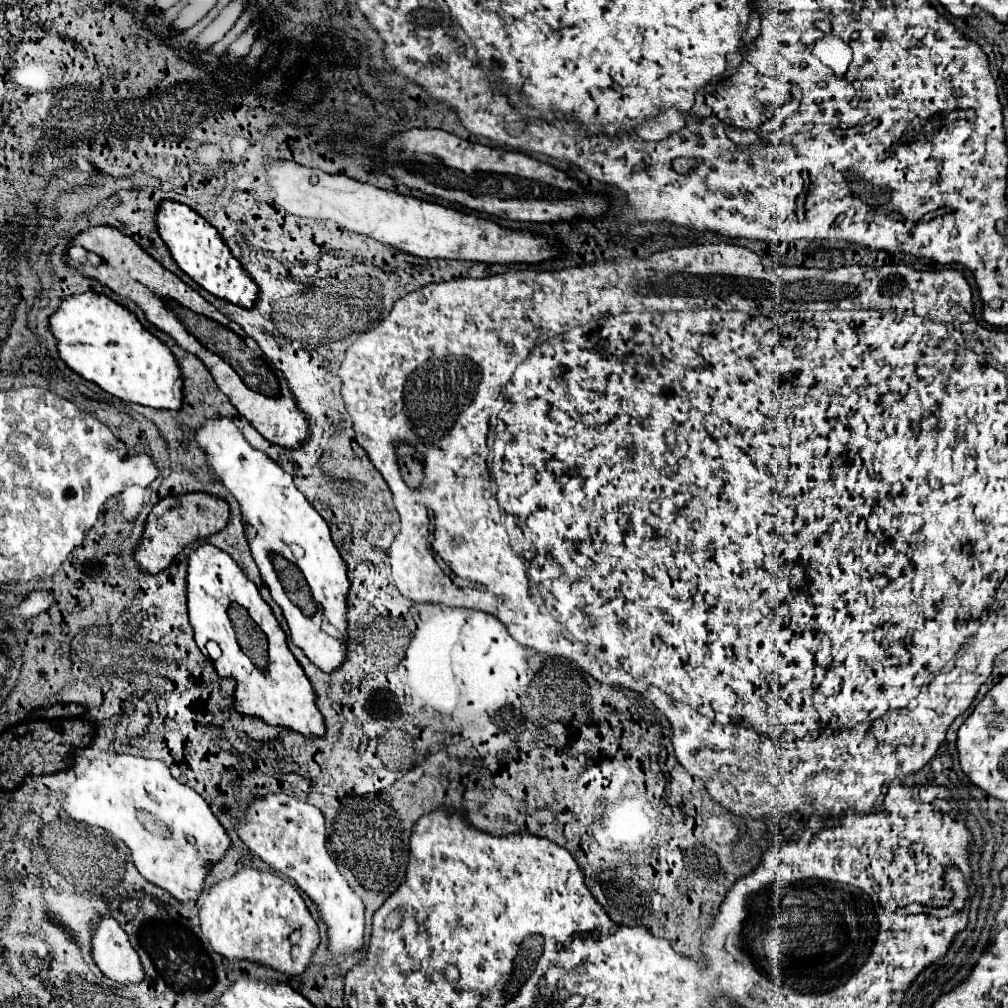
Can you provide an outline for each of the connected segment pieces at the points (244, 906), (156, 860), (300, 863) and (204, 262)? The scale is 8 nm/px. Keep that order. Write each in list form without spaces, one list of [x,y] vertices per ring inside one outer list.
[[[252,867],[240,869],[234,877],[224,879],[202,895],[200,909],[202,933],[210,941],[212,949],[230,961],[252,961],[256,965],[270,967],[278,973],[286,973],[290,977],[302,975],[312,961],[312,955],[320,943],[320,933],[316,931],[316,921],[310,915],[304,899],[296,891],[296,887],[272,873],[258,871]]]
[[[100,753],[100,759],[92,761],[88,771],[68,789],[64,807],[72,819],[100,825],[116,839],[124,841],[132,851],[132,859],[140,875],[182,903],[196,901],[200,897],[206,877],[210,875],[210,865],[220,861],[232,845],[226,829],[214,817],[208,803],[196,791],[180,785],[170,775],[170,769],[156,759],[132,755],[112,757],[108,753]]]
[[[272,793],[256,799],[238,825],[240,839],[264,863],[288,875],[318,905],[320,915],[328,923],[330,953],[354,953],[364,937],[364,903],[348,887],[334,859],[326,851],[326,827],[320,809],[298,801],[286,793]]]
[[[162,201],[162,207],[158,209],[158,215],[156,215],[156,225],[174,261],[180,265],[180,269],[188,277],[192,277],[200,287],[204,287],[206,291],[210,291],[212,295],[220,299],[226,299],[246,309],[254,307],[254,303],[258,301],[258,285],[246,273],[240,261],[230,253],[220,233],[206,219],[202,219],[188,205],[182,205],[176,201]]]

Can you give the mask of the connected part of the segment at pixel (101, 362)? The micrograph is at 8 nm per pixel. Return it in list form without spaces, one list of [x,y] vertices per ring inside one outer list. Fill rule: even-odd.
[[[94,291],[70,295],[50,317],[50,331],[58,339],[58,351],[64,363],[84,379],[100,385],[110,395],[154,409],[178,411],[182,407],[182,373],[178,371],[178,361],[174,361],[170,349],[158,337],[154,337],[148,329],[142,327],[134,313],[130,313],[124,305],[116,303],[114,299]]]

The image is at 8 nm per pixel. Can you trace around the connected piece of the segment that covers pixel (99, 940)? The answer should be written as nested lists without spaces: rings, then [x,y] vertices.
[[[102,917],[94,925],[92,949],[100,971],[108,979],[120,985],[134,985],[144,981],[144,967],[140,957],[130,945],[128,935],[112,917]]]

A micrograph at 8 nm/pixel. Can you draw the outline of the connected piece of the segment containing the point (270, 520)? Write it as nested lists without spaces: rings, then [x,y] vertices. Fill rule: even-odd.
[[[230,419],[206,421],[206,425],[196,433],[196,439],[208,457],[212,475],[224,483],[224,487],[238,499],[242,507],[242,523],[252,549],[252,557],[272,593],[272,599],[280,605],[288,621],[292,643],[302,649],[302,653],[324,673],[340,669],[346,661],[346,647],[330,635],[330,627],[346,635],[346,601],[350,581],[346,575],[348,565],[332,543],[326,521],[296,489],[296,485],[292,483],[292,475],[276,465],[266,453],[250,447]],[[274,555],[280,555],[294,563],[306,577],[312,597],[318,605],[318,611],[312,619],[304,617],[304,613],[284,593],[272,563]]]

